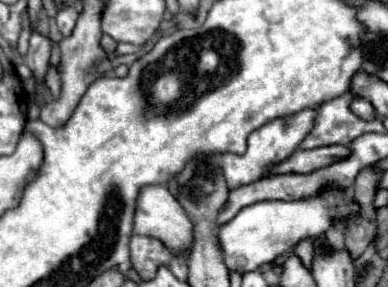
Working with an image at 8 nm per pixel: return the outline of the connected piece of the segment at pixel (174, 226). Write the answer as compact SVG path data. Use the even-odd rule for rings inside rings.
M146 185L138 193L136 211L134 211L134 233L150 235L164 241L170 249L184 249L192 245L192 223L188 221L180 203L168 193L164 185Z

